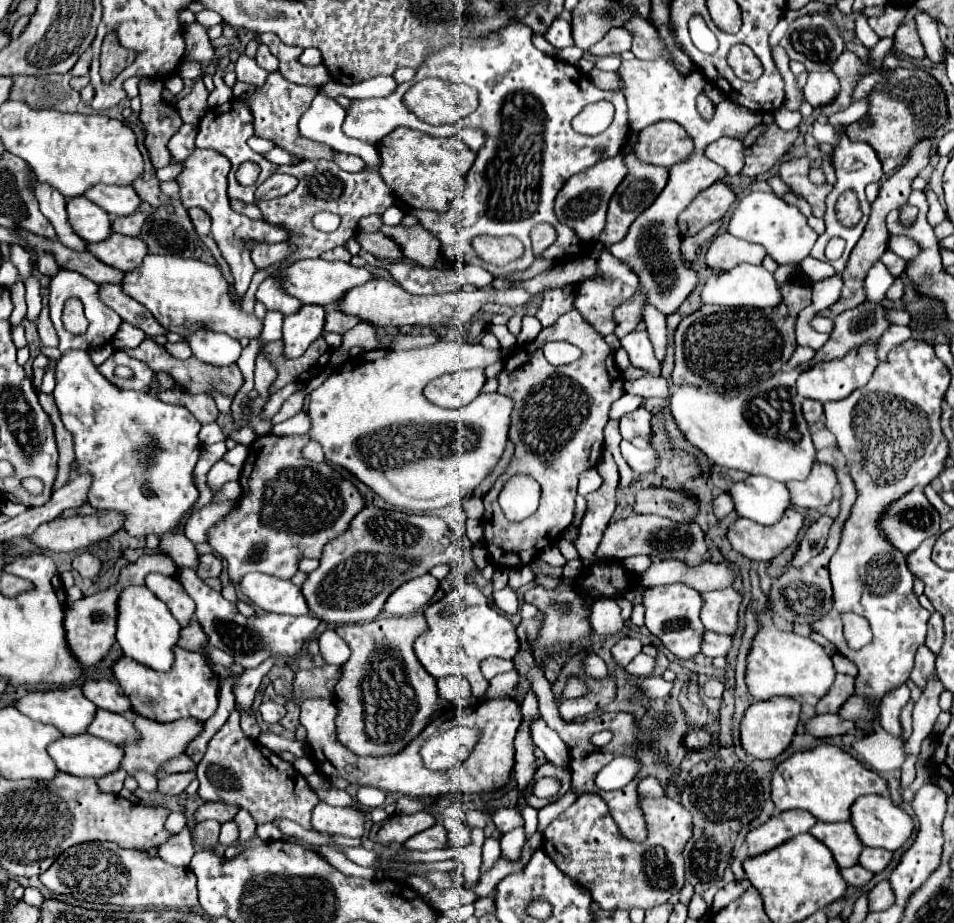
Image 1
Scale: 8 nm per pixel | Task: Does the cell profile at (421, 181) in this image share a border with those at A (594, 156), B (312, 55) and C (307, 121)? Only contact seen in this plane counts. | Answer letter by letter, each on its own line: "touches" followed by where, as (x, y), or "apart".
A: touches (414, 129)
B: apart
C: touches (379, 155)

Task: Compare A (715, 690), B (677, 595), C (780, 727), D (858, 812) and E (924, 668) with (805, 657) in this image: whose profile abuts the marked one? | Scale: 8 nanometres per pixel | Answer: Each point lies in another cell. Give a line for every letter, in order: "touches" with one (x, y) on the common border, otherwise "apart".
A: apart
B: apart
C: touches (774, 697)
D: apart
E: apart

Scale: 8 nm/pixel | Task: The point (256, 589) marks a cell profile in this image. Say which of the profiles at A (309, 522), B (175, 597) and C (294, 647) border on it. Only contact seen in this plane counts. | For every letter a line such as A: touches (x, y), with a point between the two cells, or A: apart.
A: touches (264, 573)
B: apart
C: touches (283, 613)

